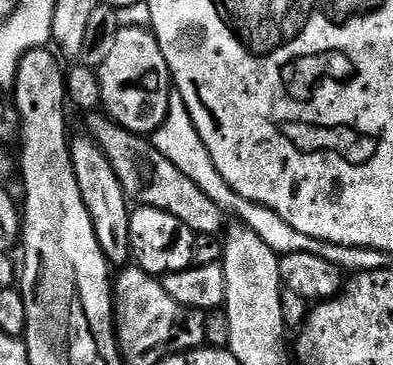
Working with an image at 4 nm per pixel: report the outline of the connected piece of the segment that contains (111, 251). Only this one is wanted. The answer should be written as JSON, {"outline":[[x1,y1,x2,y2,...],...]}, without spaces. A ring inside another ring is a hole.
{"outline":[[74,137,70,141,69,151,75,176,79,180,79,192,83,192,83,204,87,204,87,212,91,212,91,224,95,224,95,236,99,240,99,248,103,248,105,259,109,261,110,267,124,267,131,258,129,252,131,203,119,184,119,176,115,176,115,168,111,168,111,160,103,156,94,138]]}

